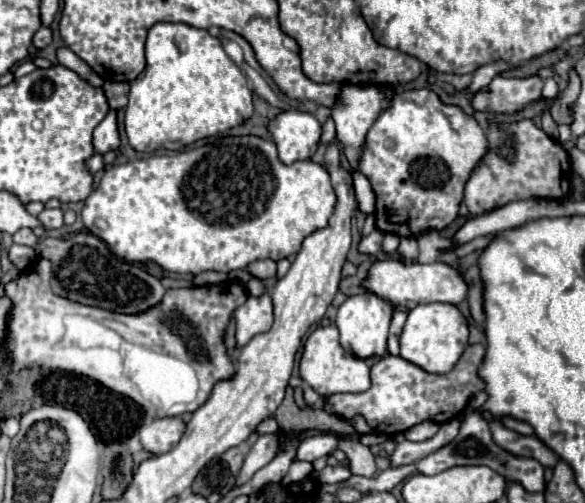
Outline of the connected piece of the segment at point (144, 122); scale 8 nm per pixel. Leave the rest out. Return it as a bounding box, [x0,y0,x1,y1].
[124,23,252,153]

